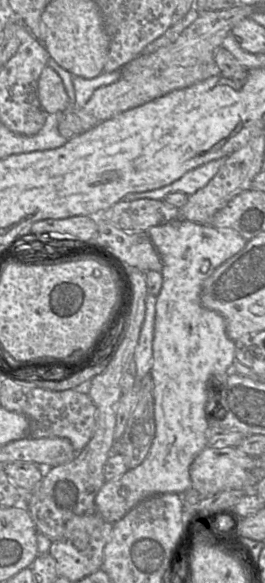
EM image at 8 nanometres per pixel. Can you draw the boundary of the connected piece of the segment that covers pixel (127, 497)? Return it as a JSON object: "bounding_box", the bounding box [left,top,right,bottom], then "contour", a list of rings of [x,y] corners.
{"bounding_box":[95,218,248,523],"contour":[[[180,218],[153,226],[147,230],[147,234],[163,263],[162,288],[156,297],[153,366],[150,372],[153,379],[155,437],[147,457],[139,466],[129,469],[113,481],[105,482],[97,493],[95,510],[110,523],[121,520],[147,498],[167,493],[181,494],[191,488],[190,466],[195,457],[208,446],[206,383],[214,374],[231,371],[235,361],[235,341],[227,336],[225,319],[220,313],[203,306],[201,292],[204,281],[220,265],[239,253],[248,240],[231,228],[216,228],[211,224],[200,224]]]}

